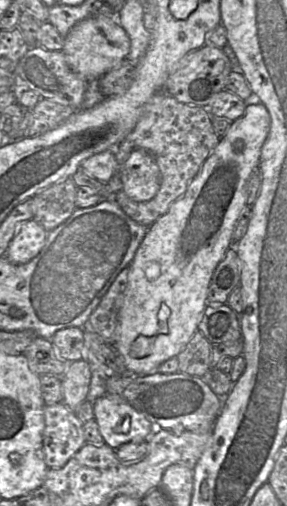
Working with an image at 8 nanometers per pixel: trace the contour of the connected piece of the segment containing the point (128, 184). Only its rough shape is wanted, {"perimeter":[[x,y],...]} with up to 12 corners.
{"perimeter":[[133,150],[119,167],[122,189],[135,202],[155,197],[154,156]]}

